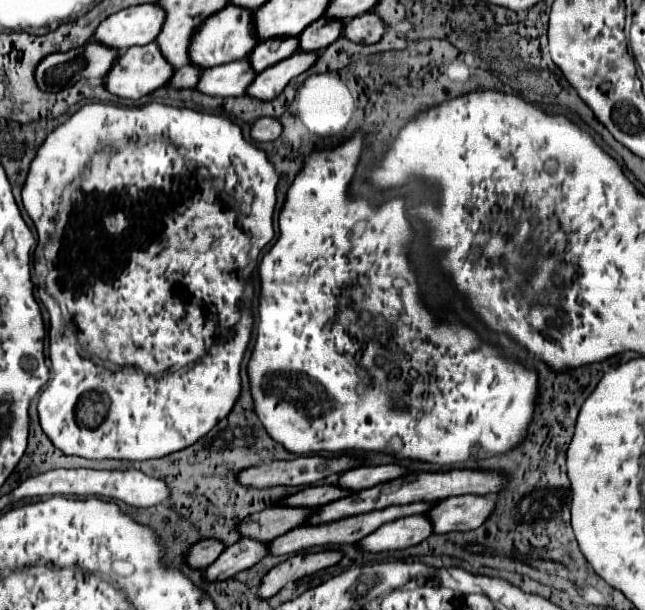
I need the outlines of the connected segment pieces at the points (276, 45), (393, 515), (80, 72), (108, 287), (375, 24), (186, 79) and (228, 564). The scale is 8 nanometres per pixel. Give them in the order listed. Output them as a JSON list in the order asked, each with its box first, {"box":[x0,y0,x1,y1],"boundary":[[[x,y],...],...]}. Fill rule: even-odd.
[{"box":[250,36,298,72],"boundary":[[[278,36],[278,38],[268,38],[262,40],[250,54],[252,66],[256,72],[262,72],[284,58],[292,56],[298,52],[298,36]]]},{"box":[270,502,436,556],"boundary":[[[414,502],[414,504],[406,504],[406,506],[390,506],[390,508],[382,508],[382,510],[372,510],[366,514],[358,514],[358,516],[348,516],[348,518],[340,518],[334,522],[324,522],[324,524],[314,524],[314,526],[302,526],[298,530],[290,530],[290,534],[282,534],[282,538],[276,538],[270,542],[270,554],[280,556],[280,554],[296,554],[304,548],[312,548],[312,546],[342,546],[342,544],[350,544],[350,542],[360,542],[364,536],[372,534],[374,530],[378,530],[382,524],[404,518],[404,516],[412,516],[412,514],[426,514],[432,510],[436,502]]]},{"box":[36,40,118,92],"boundary":[[[92,40],[84,50],[78,48],[68,54],[58,52],[46,56],[36,68],[36,82],[42,90],[60,92],[82,78],[104,78],[118,56],[118,50]]]},{"box":[22,101,276,460],"boundary":[[[156,101],[149,102],[143,106],[127,106],[122,103],[90,102],[84,104],[78,112],[74,112],[64,124],[54,128],[46,140],[40,144],[34,160],[30,162],[30,172],[26,176],[24,188],[22,188],[22,204],[36,224],[38,232],[38,246],[34,250],[34,274],[36,266],[44,266],[46,258],[46,280],[44,288],[46,294],[50,294],[64,316],[66,328],[70,330],[48,330],[48,358],[50,358],[50,378],[44,390],[38,396],[38,418],[42,432],[50,438],[50,442],[66,456],[80,456],[88,460],[150,460],[150,458],[162,458],[174,452],[180,452],[192,444],[196,444],[202,436],[206,436],[222,418],[226,418],[236,400],[240,398],[242,390],[242,380],[240,380],[240,364],[242,358],[248,350],[250,344],[250,334],[254,326],[252,314],[244,314],[240,308],[242,304],[242,294],[244,294],[244,284],[246,280],[252,278],[254,270],[258,268],[258,260],[262,250],[272,242],[274,238],[274,226],[272,226],[272,212],[276,208],[276,178],[274,174],[274,164],[268,160],[266,153],[252,144],[246,142],[242,136],[242,130],[238,124],[234,124],[230,118],[220,116],[220,114],[208,114],[202,110],[194,110],[186,106],[173,106],[168,104],[158,104]],[[128,136],[160,136],[160,138],[130,138],[126,142],[110,142],[108,140],[124,140]],[[184,146],[184,152],[192,154],[196,164],[186,164],[184,158],[178,160],[178,148]],[[198,166],[206,166],[208,176],[202,176]],[[70,182],[76,182],[80,190],[84,192],[84,198],[80,204],[74,204],[74,210],[68,218],[68,224],[64,226],[64,232],[56,228],[56,234],[50,238],[54,224],[52,218],[58,210],[62,190]],[[56,258],[56,288],[52,290],[52,264]],[[102,362],[110,362],[120,368],[130,368],[128,374],[118,372],[120,376],[110,376],[108,370],[102,372]],[[178,370],[188,370],[190,374],[178,374]]]},{"box":[344,12,386,44],"boundary":[[[366,12],[366,14],[346,22],[344,36],[350,38],[352,42],[376,44],[376,42],[380,42],[380,38],[384,34],[384,28],[386,28],[386,24],[384,24],[384,20],[378,14]]]},{"box":[170,64,202,88],"boundary":[[[188,64],[174,72],[174,78],[170,80],[170,84],[176,88],[194,88],[198,84],[200,76],[202,76],[202,68],[196,64]]]},{"box":[208,538,268,580],"boundary":[[[242,538],[234,546],[226,548],[214,566],[208,566],[208,580],[226,580],[234,578],[238,572],[252,568],[262,558],[268,556],[268,542],[258,542],[252,538]]]}]

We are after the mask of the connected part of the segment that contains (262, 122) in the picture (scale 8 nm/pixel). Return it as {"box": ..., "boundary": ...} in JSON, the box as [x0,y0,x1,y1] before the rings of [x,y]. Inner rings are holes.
{"box":[252,118,282,142],"boundary":[[[260,118],[252,126],[252,138],[258,142],[272,142],[282,134],[282,124],[278,118]]]}

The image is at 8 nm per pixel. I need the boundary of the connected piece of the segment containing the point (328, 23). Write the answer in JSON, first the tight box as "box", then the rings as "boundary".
{"box":[300,18,344,52],"boundary":[[[320,18],[312,22],[300,36],[300,50],[318,52],[342,36],[344,22],[336,18]]]}

